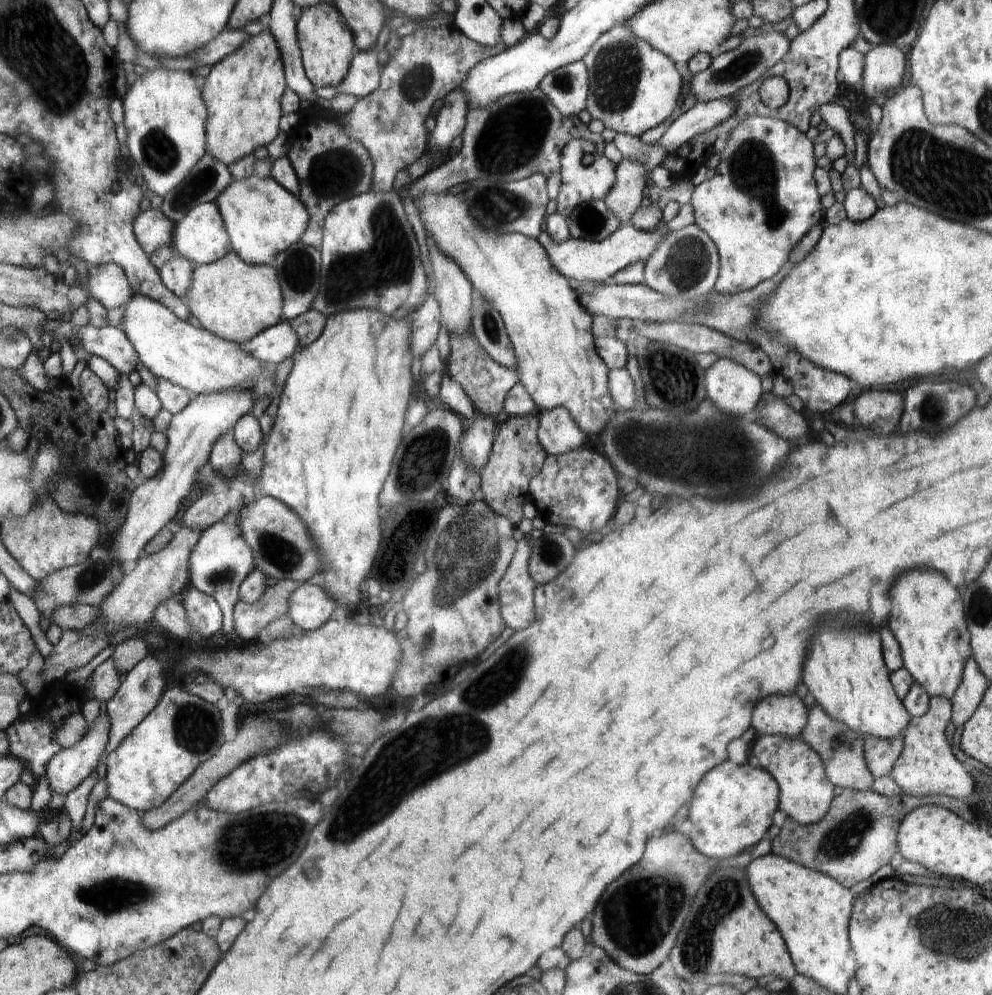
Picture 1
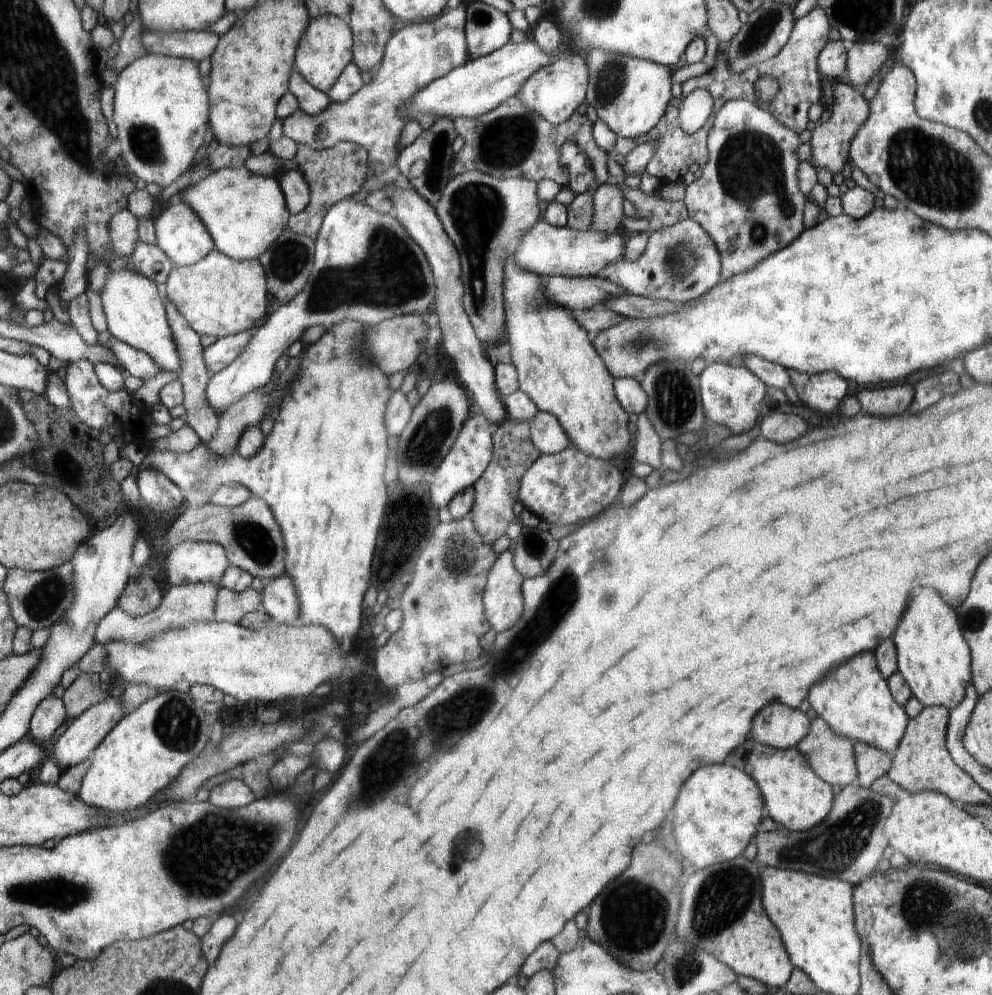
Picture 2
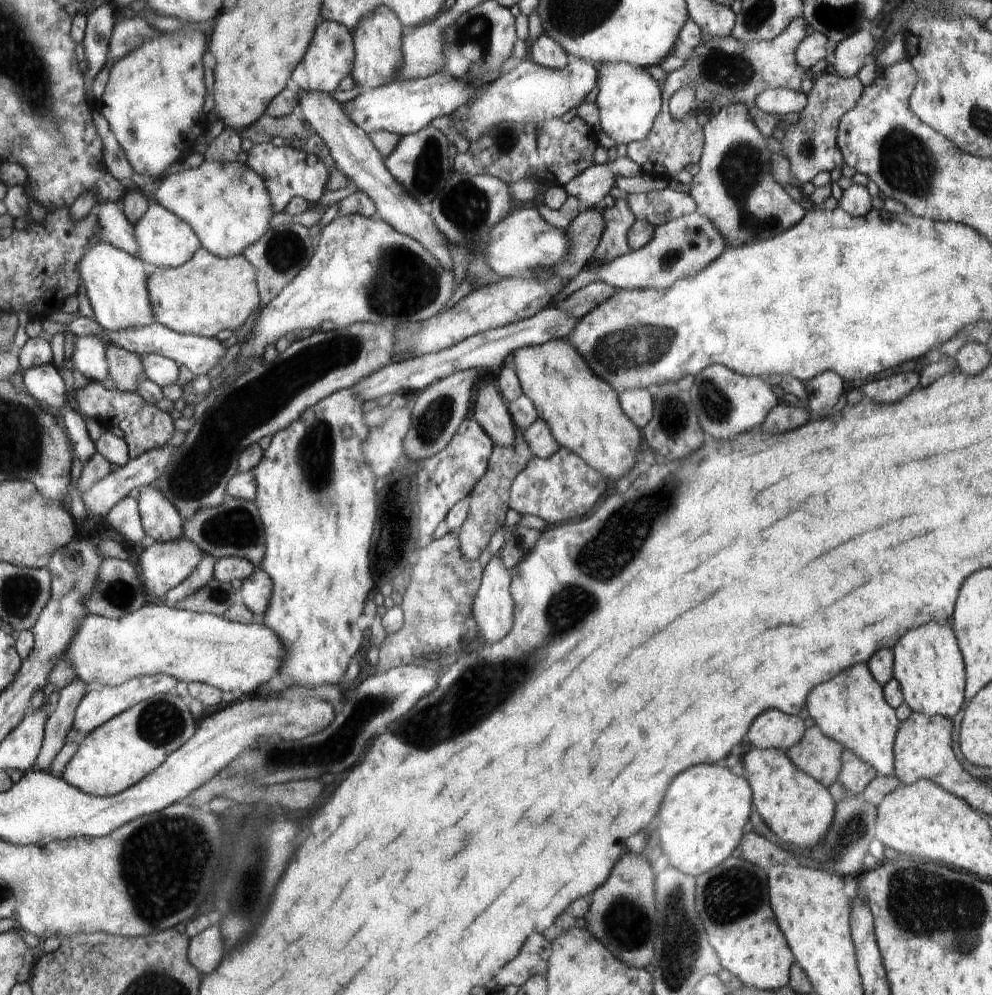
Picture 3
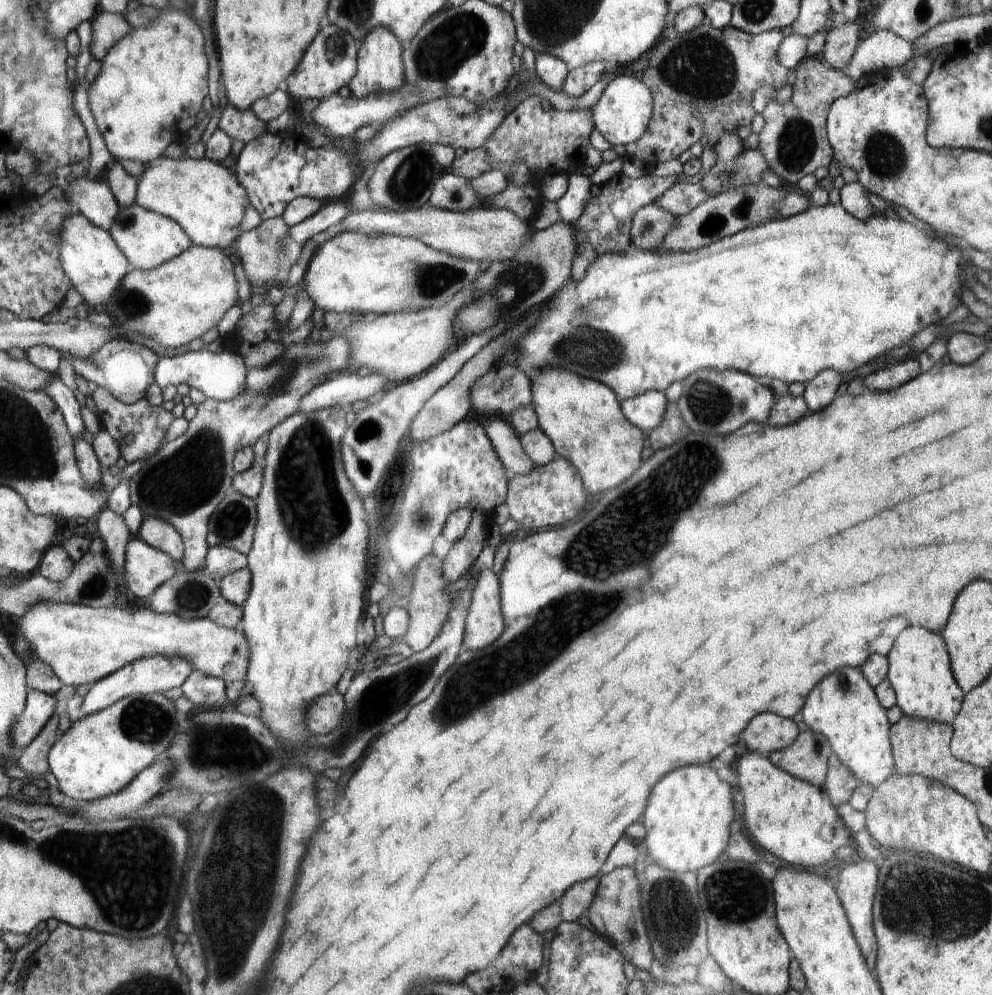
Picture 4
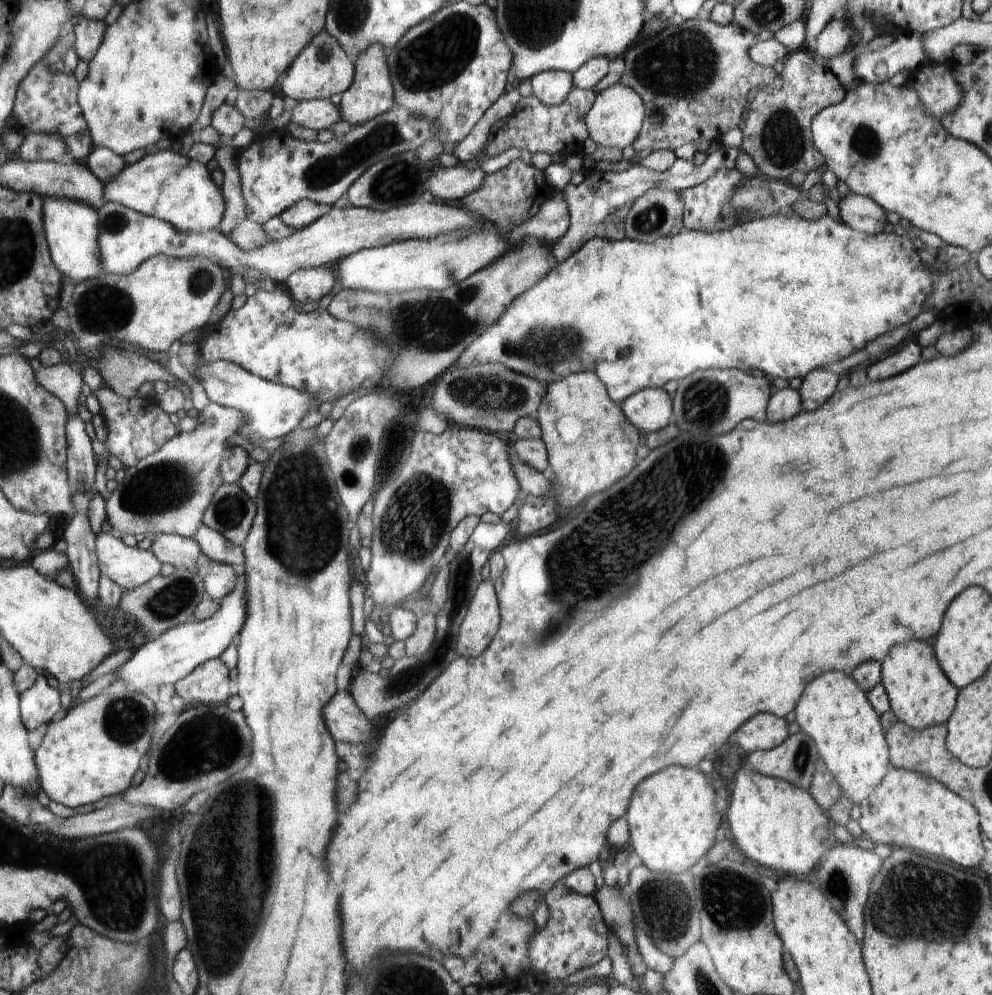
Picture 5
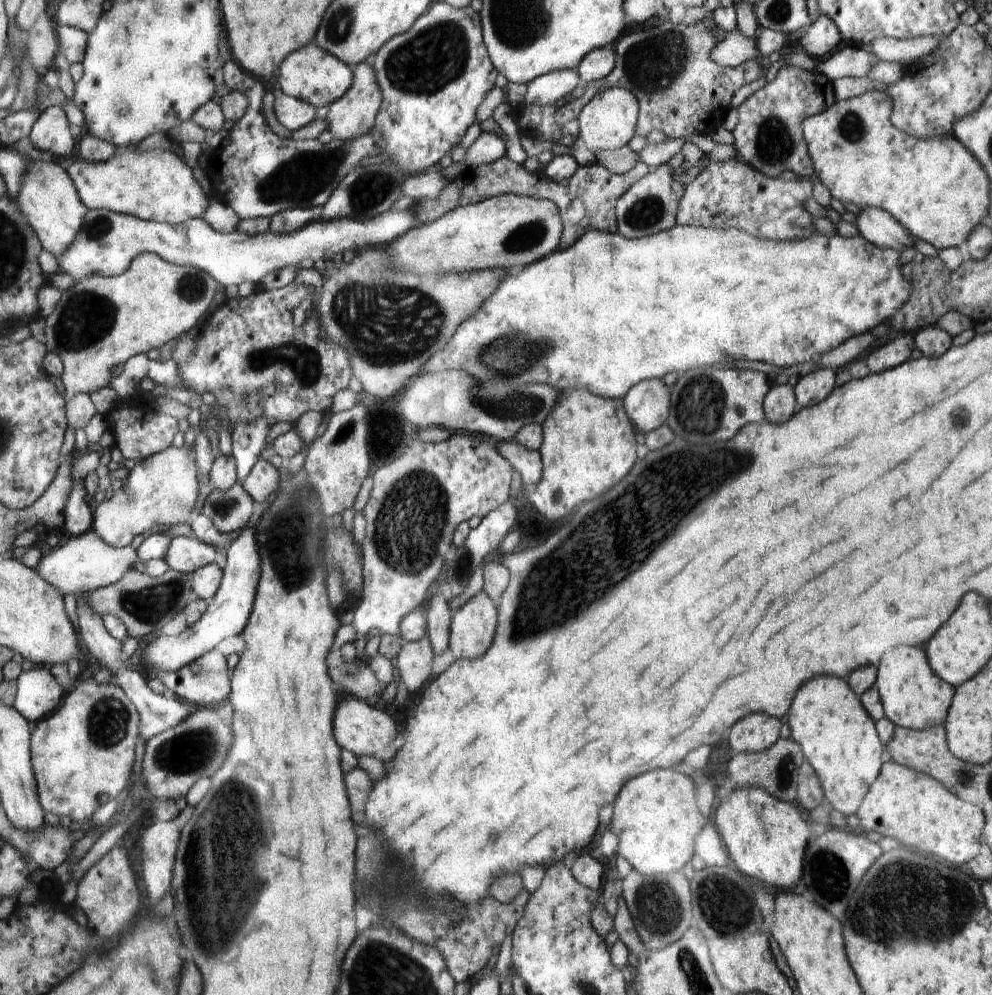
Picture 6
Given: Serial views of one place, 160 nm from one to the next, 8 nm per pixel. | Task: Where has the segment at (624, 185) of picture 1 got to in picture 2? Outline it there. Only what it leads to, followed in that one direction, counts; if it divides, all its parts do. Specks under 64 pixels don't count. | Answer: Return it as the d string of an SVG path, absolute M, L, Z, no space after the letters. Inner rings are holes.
M610 179L596 188L593 195L593 230L615 233L622 224L625 215L622 203L626 198L619 186L616 181Z

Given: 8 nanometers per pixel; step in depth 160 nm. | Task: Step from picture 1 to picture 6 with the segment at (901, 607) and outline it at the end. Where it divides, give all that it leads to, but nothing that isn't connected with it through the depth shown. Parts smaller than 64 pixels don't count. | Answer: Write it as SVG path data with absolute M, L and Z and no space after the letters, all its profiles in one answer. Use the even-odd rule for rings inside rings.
M898 646L892 654L884 656L880 662L879 680L876 681L885 716L896 727L908 727L914 730L931 729L944 724L955 693L944 679L932 670L930 659L920 648Z

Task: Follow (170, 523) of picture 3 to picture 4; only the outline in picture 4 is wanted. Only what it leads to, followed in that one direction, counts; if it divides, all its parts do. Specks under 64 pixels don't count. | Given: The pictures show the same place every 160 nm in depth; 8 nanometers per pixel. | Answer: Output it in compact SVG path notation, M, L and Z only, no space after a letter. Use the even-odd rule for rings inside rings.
M143 516L137 535L150 546L171 555L176 565L182 562L186 554L185 542L179 530L161 518Z

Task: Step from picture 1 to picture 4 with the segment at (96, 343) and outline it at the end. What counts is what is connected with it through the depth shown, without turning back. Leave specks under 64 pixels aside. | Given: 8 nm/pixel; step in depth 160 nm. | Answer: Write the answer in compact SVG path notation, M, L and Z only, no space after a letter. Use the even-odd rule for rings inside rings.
M207 350L187 351L176 356L161 356L154 369L155 384L161 389L168 385L186 384L200 390L206 399L228 400L239 392L246 391L247 372L243 358L238 352L226 350L215 354Z

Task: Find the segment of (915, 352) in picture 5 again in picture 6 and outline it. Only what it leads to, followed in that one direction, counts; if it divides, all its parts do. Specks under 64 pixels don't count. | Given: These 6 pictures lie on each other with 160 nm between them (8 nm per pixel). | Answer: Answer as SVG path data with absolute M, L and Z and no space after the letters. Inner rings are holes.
M901 333L895 340L870 352L865 361L872 372L882 372L882 370L888 370L892 366L906 362L915 348L914 335Z

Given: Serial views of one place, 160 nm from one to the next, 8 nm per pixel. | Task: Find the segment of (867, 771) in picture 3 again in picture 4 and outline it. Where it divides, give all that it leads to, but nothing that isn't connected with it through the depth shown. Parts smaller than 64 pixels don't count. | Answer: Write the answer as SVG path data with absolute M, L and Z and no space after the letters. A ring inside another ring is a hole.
M832 752L824 790L836 808L850 801L852 793L858 788L858 782L856 775Z

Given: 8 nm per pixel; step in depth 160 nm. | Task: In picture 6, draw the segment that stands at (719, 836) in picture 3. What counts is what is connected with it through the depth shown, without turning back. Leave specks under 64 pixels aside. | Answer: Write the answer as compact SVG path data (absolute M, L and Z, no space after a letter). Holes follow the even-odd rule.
M650 770L640 778L632 778L632 782L624 786L624 794L620 794L614 804L611 829L619 836L617 853L628 860L634 871L646 876L667 875L668 872L680 871L680 868L691 860L694 854L694 838L704 828L707 819L696 806L696 786L690 776L676 770Z

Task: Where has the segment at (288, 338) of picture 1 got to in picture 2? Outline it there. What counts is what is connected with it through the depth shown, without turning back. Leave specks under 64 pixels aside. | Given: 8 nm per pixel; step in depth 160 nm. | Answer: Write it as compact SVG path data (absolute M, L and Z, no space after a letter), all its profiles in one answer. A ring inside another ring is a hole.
M255 328L245 330L237 335L226 335L219 338L211 346L203 349L203 359L208 373L217 373L231 362L234 362L250 342Z

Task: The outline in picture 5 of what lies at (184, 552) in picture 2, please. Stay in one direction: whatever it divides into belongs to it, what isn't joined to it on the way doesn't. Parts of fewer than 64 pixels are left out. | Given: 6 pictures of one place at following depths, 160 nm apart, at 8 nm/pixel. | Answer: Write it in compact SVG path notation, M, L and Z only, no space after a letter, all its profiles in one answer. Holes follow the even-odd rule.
M100 533L99 535L95 535L95 551L101 574L109 576L126 591L146 585L152 578L160 576L162 563L159 561L159 558L156 558L156 555L150 548L142 550L142 548L137 546L128 546L120 537L114 534Z

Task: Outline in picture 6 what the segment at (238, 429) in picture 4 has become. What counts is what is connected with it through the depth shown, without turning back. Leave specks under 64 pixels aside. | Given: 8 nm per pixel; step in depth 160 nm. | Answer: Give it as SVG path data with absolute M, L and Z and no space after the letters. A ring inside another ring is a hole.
M172 445L135 463L126 478L126 484L109 493L106 499L98 503L93 513L92 530L112 546L127 547L138 534L144 535L160 526L188 524L188 518L196 508L198 486L200 480L194 445L182 445L180 448Z

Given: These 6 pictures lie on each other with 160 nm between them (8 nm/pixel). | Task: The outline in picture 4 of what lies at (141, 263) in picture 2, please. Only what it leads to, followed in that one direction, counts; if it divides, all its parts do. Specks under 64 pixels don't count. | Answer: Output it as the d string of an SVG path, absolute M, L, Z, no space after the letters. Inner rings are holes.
M85 174L71 182L68 202L90 222L109 231L119 213L119 204L105 180L91 181Z

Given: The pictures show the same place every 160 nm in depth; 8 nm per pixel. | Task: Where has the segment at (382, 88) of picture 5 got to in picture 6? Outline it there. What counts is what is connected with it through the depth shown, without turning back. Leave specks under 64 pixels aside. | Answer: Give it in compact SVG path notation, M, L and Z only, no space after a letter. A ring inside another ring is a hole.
M363 61L353 69L355 70L354 85L343 98L332 102L324 119L325 130L328 130L333 138L338 138L342 142L348 142L370 133L375 127L375 119L378 117L383 105L383 94L379 88L374 67L369 61Z

